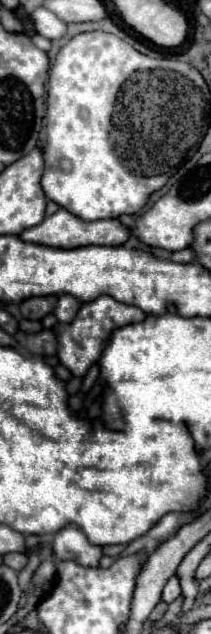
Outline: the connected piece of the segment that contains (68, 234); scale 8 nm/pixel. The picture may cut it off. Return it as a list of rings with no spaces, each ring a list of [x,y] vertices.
[[[60,208],[52,216],[46,216],[38,226],[32,226],[32,228],[24,230],[18,238],[24,240],[24,242],[32,242],[32,244],[72,250],[72,248],[82,248],[82,246],[122,246],[128,240],[128,236],[130,236],[130,230],[120,220],[86,222],[86,220],[70,214],[68,210]]]

